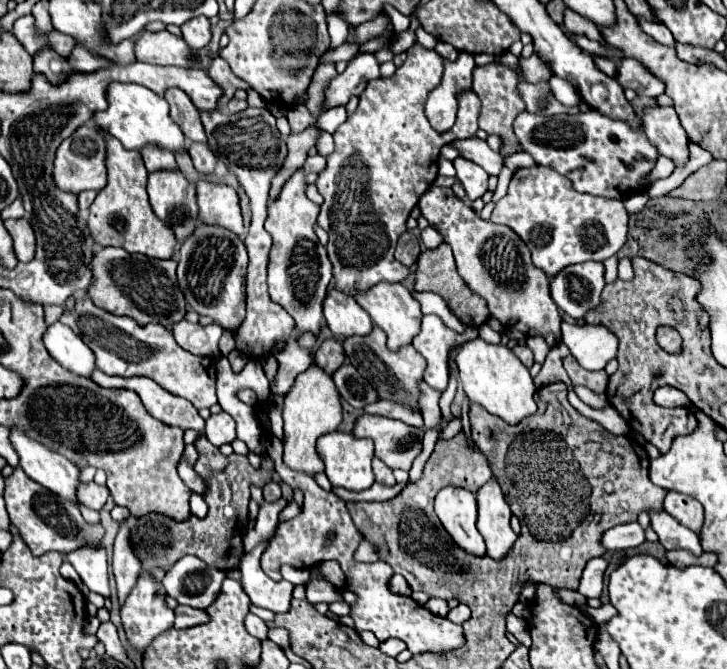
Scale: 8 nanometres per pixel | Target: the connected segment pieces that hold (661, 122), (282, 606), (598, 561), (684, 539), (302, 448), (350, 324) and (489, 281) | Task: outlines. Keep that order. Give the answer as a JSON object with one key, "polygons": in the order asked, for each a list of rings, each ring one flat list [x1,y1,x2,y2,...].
{"polygons":[[[652,107,642,117,644,133,658,147,658,153,672,159,676,167,684,167,690,159,690,141,674,107]],[[258,545,254,551,246,553,240,563,240,583,250,597,252,605,270,609,274,613,290,611,292,603,292,583,272,581,260,567,260,555,266,545]],[[602,557,590,559,590,561,586,563,584,575,582,575,580,587,578,587,578,591,580,591,584,597,600,597,606,565,608,565,608,561,602,559]],[[650,511,650,525,658,533,660,543,664,545,664,549,668,549,668,551,686,549,686,551,690,551,694,555,702,555,698,535,694,531,686,529,684,525,680,525,666,511]],[[310,365,304,373,296,377,290,393,284,401,284,465,302,471,310,477,324,471,322,459,316,455,316,439,320,435,332,433,342,421,342,407,338,401,338,391,328,373,318,365]],[[330,289,328,297,324,299,324,317,336,339,366,335,374,329,370,315,356,303,356,299,336,289]],[[432,185,420,197,420,211,442,239,452,247,456,267,466,285,486,301,490,315,502,323,502,327,514,327,526,337,542,335,550,347,560,343,560,313,550,297,546,275,534,267,530,249,510,227,496,225,482,219,464,199,458,199,450,187]]]}

